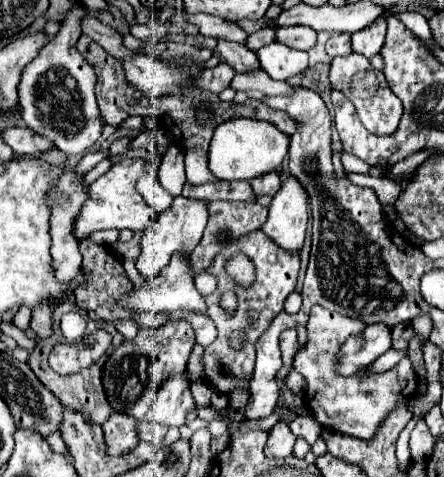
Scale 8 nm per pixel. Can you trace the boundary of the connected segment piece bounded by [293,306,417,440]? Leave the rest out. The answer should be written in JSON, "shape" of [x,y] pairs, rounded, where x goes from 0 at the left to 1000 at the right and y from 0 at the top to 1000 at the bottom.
{"shape":[[[705,642],[696,675],[691,675],[691,700],[696,717],[691,730],[678,734],[664,755],[660,771],[691,792],[691,843],[705,872],[718,881],[723,893],[741,901],[759,901],[782,914],[800,914],[813,922],[836,922],[849,906],[849,897],[867,885],[867,876],[890,860],[890,851],[939,826],[939,784],[926,771],[926,755],[908,751],[885,776],[849,788],[813,792],[818,771],[786,792],[773,792],[755,784],[759,767],[759,738],[768,721],[786,704],[809,704],[822,692],[822,679],[813,671],[768,662],[764,654],[741,654],[723,642]]]}

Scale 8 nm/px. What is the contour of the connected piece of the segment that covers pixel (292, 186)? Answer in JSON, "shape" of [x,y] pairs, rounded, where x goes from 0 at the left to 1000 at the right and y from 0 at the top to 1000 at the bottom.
{"shape":[[[651,373],[637,382],[633,398],[615,411],[606,432],[601,465],[592,470],[597,495],[619,503],[646,528],[673,528],[687,503],[687,478],[696,461],[696,423],[687,394]]]}

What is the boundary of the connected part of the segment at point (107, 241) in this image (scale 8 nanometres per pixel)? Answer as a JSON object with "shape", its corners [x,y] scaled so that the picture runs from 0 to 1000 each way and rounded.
{"shape":[[[227,482],[227,486],[214,486],[214,491],[205,491],[200,495],[209,507],[218,507],[218,512],[236,512],[236,516],[255,516],[264,503],[268,503],[268,486],[259,486],[259,482]]]}

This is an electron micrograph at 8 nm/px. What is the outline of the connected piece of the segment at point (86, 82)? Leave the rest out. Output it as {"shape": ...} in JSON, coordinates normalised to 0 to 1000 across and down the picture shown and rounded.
{"shape":[[[169,8],[169,17],[160,17],[142,59],[119,84],[110,84],[110,92],[97,96],[97,105],[88,105],[88,117],[79,117],[70,134],[61,134],[38,176],[52,260],[79,281],[92,281],[124,298],[124,306],[151,327],[196,319],[200,306],[218,298],[232,268],[214,205],[218,159],[209,140],[169,105],[169,92],[182,75],[182,34],[191,25],[196,21],[182,8]]]}

